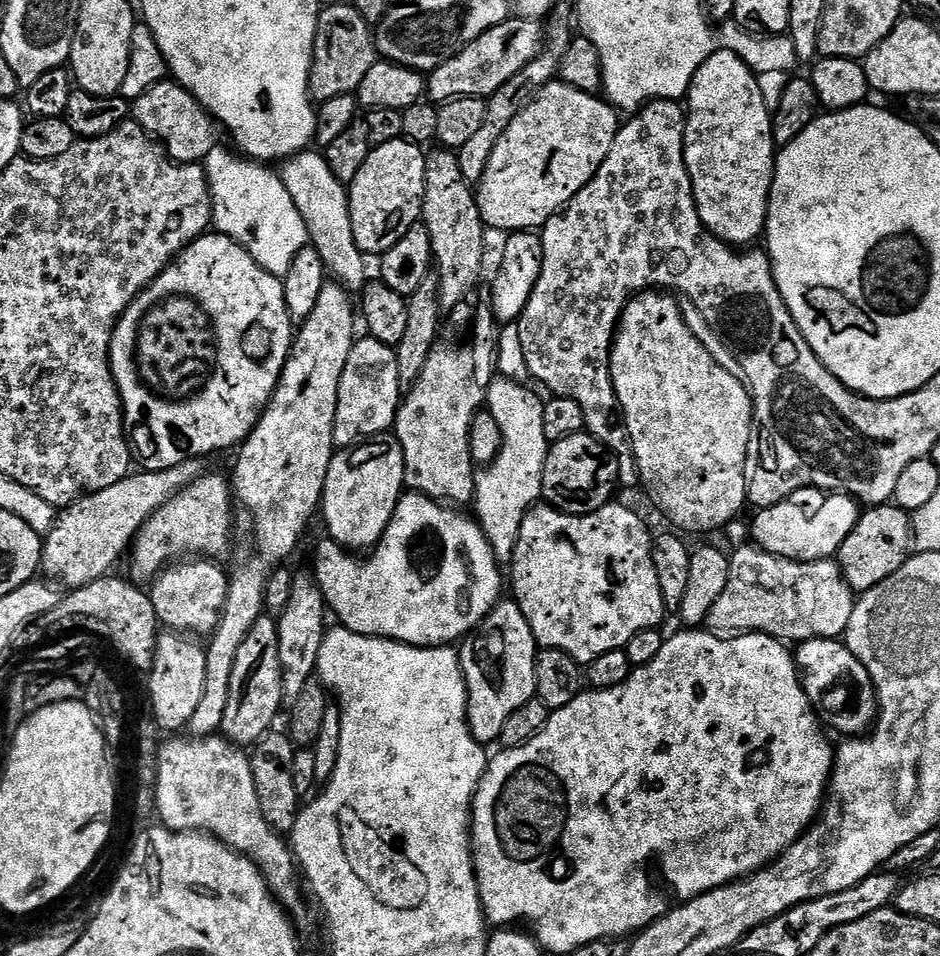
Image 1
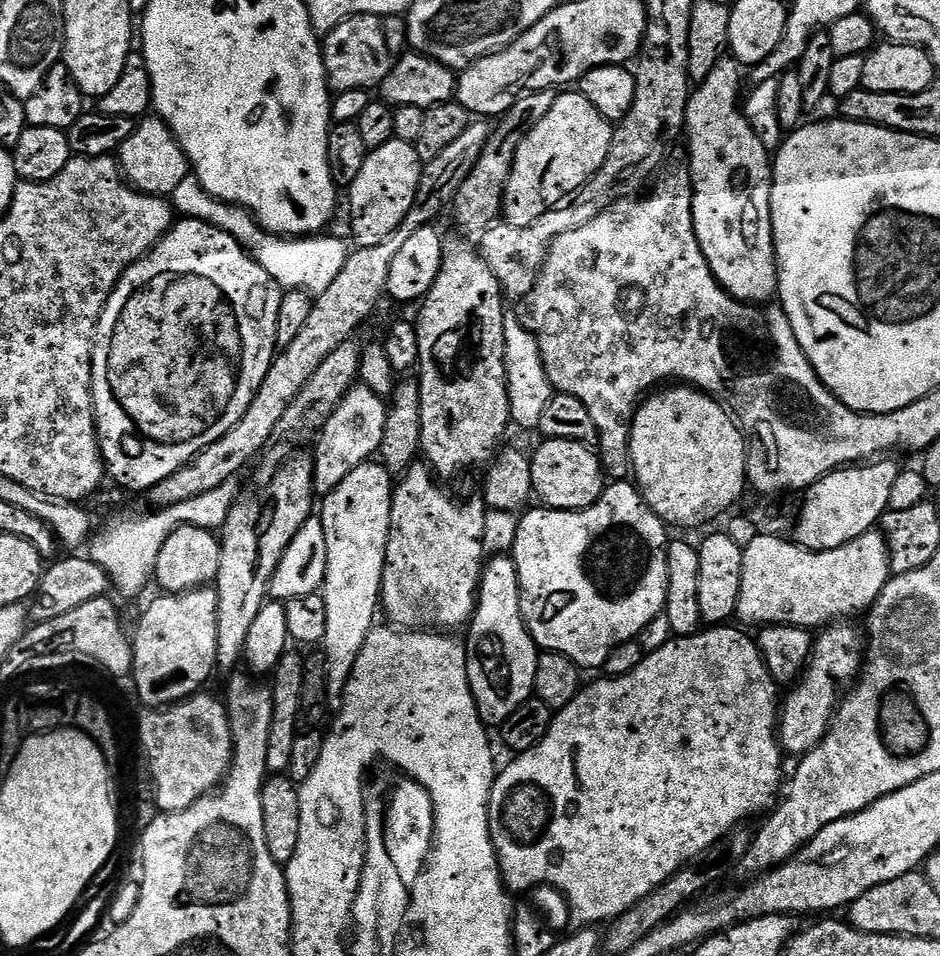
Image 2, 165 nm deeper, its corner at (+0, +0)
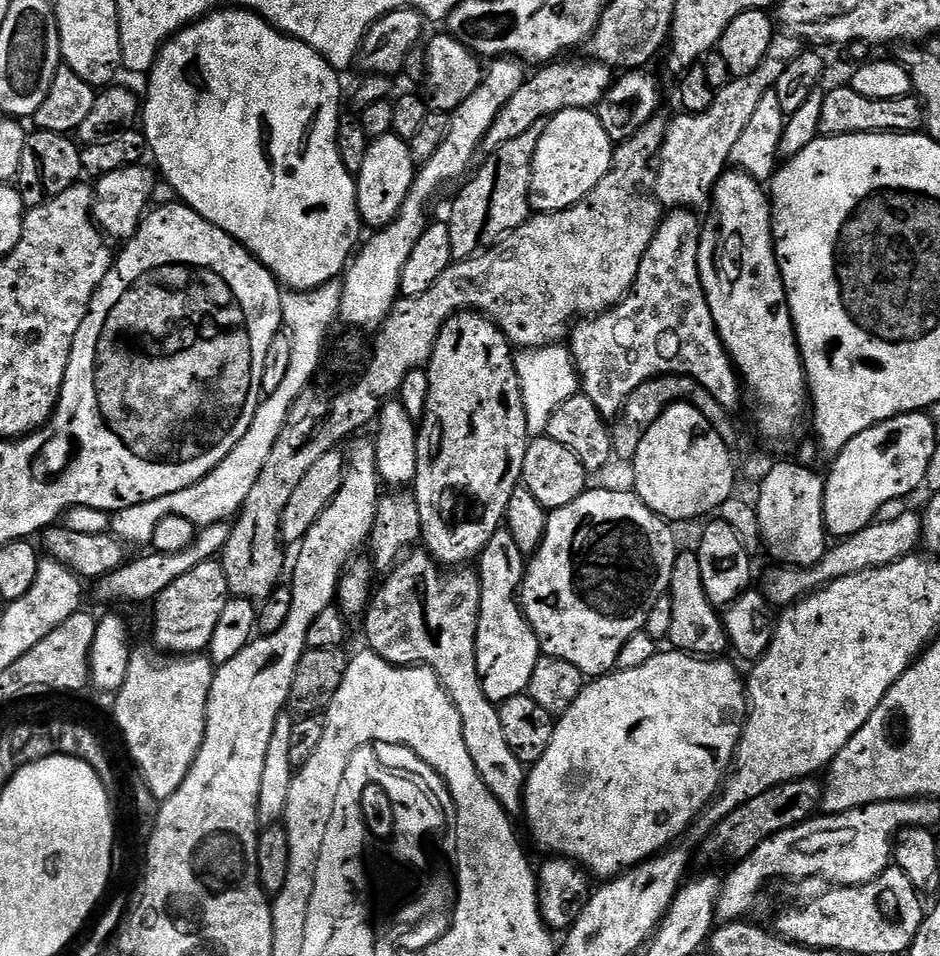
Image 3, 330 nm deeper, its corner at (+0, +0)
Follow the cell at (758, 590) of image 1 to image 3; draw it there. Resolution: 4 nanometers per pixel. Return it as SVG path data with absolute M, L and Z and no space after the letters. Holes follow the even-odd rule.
M905 510L902 518L880 518L867 524L858 534L841 539L833 543L827 549L823 558L809 568L797 568L787 566L772 566L768 577L764 580L762 591L768 598L769 605L787 606L803 600L812 592L825 588L830 582L838 578L846 578L850 574L858 574L867 568L884 568L895 560L901 560L903 556L913 555L921 543L922 516L919 511ZM836 544L836 545L834 545Z

